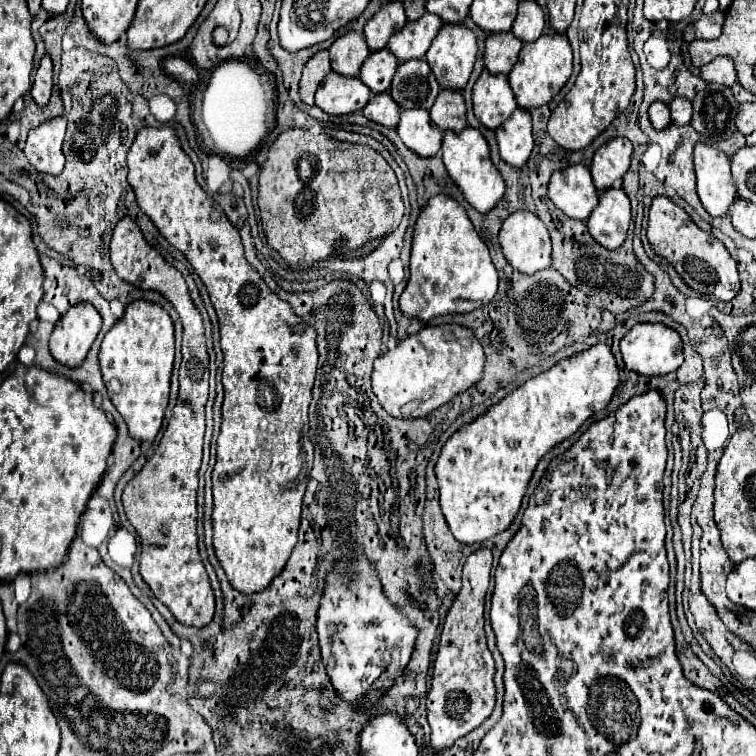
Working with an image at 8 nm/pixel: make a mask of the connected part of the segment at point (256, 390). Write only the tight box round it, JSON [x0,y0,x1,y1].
[128,128,318,594]

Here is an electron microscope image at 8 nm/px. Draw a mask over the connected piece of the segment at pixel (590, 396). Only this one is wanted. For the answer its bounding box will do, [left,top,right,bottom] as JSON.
[436,344,618,546]

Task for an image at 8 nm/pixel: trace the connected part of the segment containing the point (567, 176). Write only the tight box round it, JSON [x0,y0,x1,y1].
[550,164,598,222]

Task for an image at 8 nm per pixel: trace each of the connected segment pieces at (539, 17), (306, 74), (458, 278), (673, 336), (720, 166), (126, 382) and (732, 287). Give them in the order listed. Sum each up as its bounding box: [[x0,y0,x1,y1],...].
[[512,2,544,42],[300,50,330,104],[400,196,498,322],[620,322,684,376],[694,144,736,216],[98,300,174,442],[648,196,740,302]]

